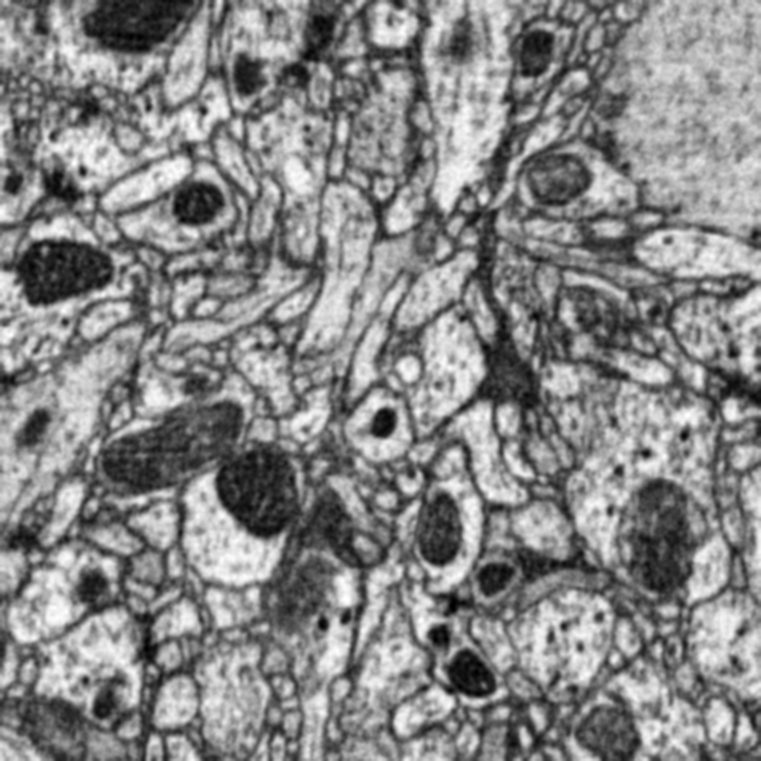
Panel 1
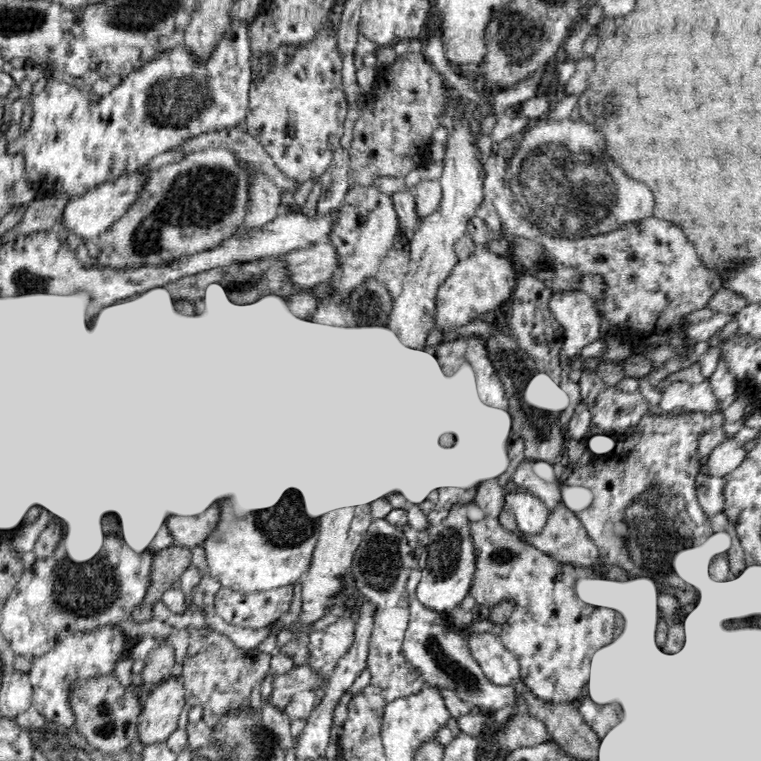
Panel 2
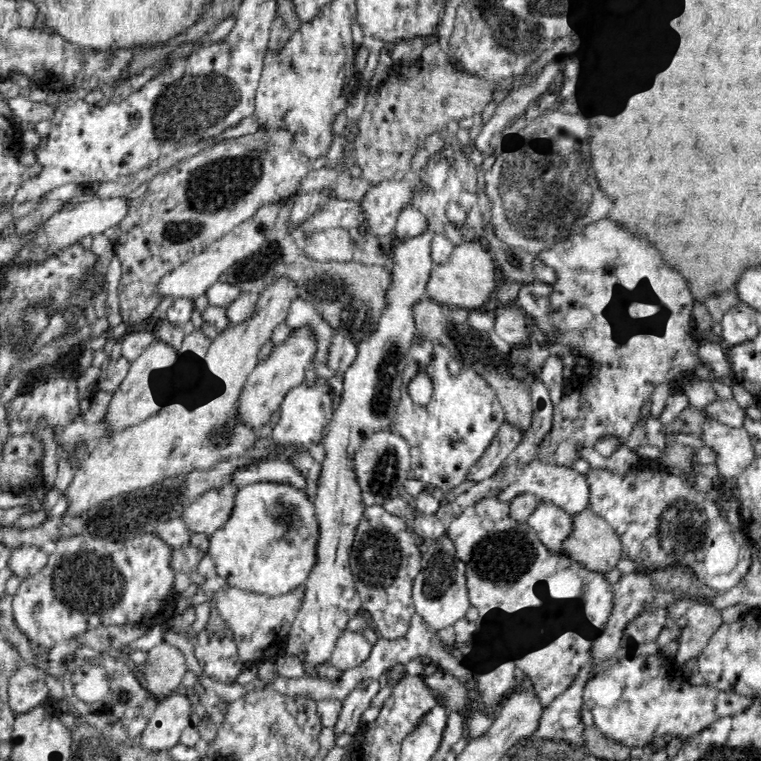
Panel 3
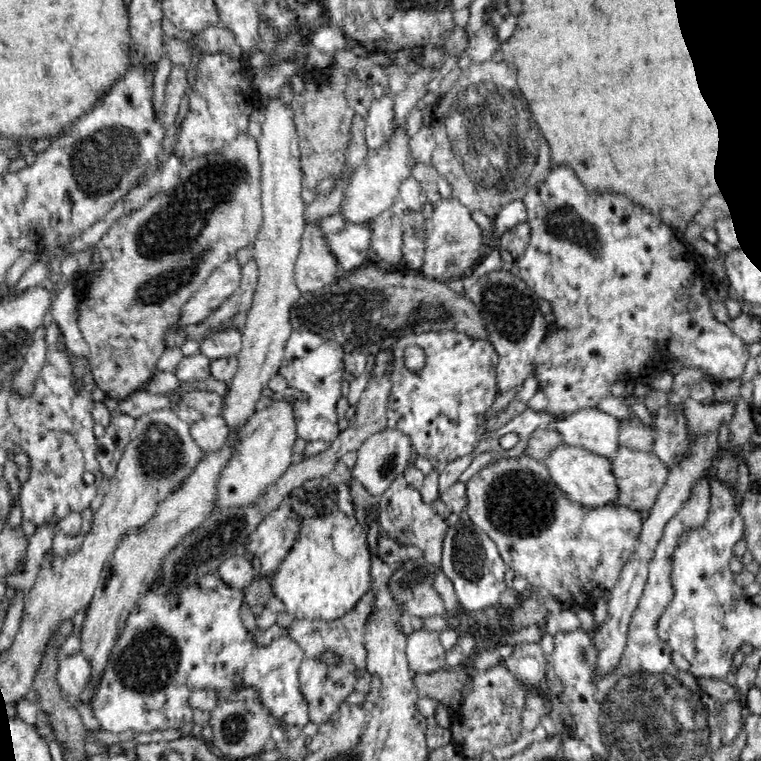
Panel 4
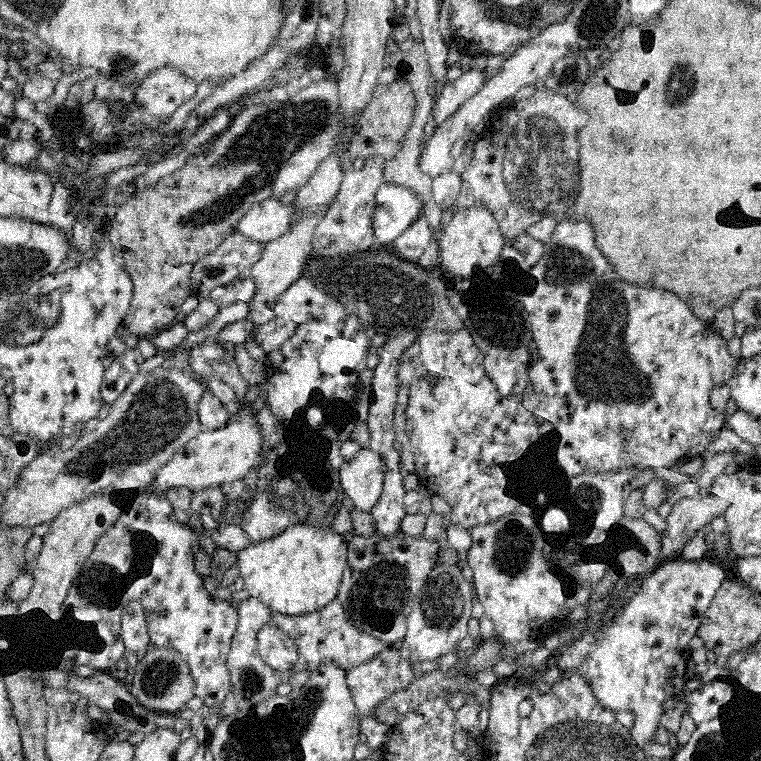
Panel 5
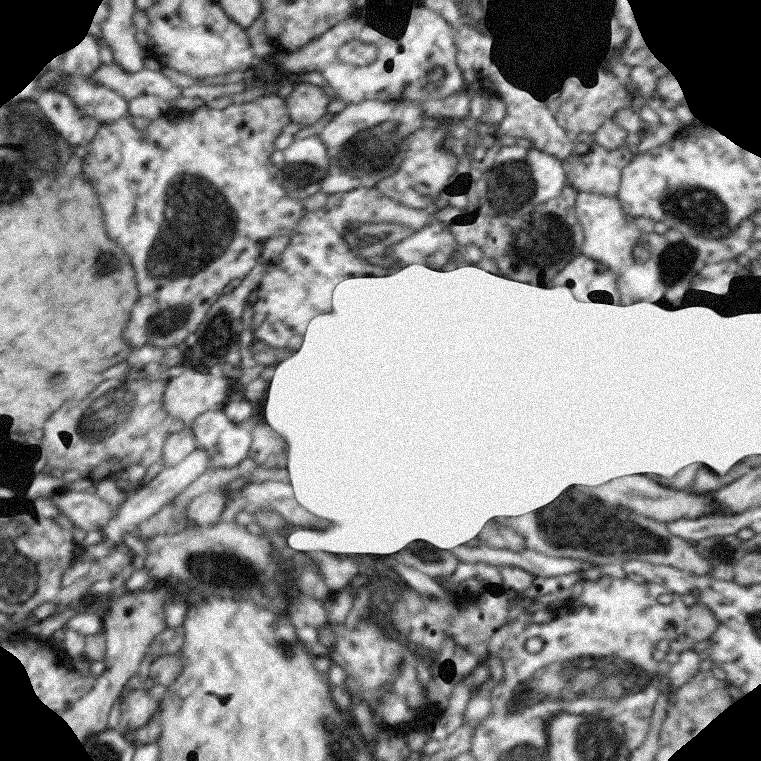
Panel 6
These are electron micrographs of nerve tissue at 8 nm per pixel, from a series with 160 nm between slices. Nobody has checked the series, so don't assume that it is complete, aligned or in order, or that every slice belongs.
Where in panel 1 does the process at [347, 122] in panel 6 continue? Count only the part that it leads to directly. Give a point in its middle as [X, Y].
[475, 429]

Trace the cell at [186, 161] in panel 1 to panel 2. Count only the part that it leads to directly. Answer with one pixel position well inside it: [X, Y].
[89, 215]

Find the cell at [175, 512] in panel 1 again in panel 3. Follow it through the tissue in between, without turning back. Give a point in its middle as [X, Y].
[208, 514]

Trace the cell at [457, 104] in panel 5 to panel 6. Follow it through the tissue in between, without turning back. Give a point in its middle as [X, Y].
[88, 511]

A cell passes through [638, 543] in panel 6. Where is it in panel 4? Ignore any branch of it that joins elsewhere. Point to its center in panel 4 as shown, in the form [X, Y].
[162, 457]

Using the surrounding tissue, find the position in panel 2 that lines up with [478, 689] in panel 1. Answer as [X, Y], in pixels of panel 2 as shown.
[469, 688]

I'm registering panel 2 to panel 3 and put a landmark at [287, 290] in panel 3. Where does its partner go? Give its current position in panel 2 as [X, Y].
[301, 299]

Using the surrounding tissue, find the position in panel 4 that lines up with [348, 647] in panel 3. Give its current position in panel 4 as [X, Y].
[414, 644]

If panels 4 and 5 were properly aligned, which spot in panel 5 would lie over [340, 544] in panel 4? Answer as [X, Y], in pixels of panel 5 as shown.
[310, 541]

